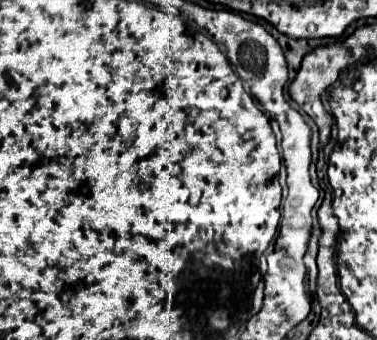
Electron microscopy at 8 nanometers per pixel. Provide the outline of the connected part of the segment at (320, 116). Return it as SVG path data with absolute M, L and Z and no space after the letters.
M342 43L316 47L302 59L302 67L290 85L292 99L316 121L320 129L320 145L326 145L330 141L330 113L324 109L324 101L322 101L326 95L326 87L330 87L330 83L334 83L340 77L340 73L348 69L348 63L350 63L350 51Z

